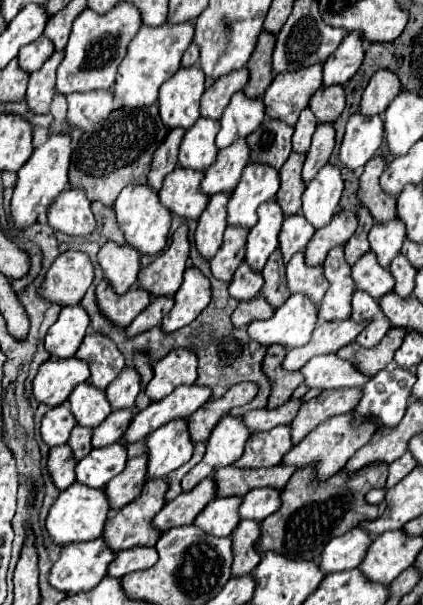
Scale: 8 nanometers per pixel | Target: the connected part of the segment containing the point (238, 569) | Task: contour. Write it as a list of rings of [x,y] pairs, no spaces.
[[[241,520],[235,532],[231,534],[233,538],[233,576],[243,576],[249,574],[261,560],[261,550],[257,550],[257,542],[261,538],[261,522],[257,520]]]

